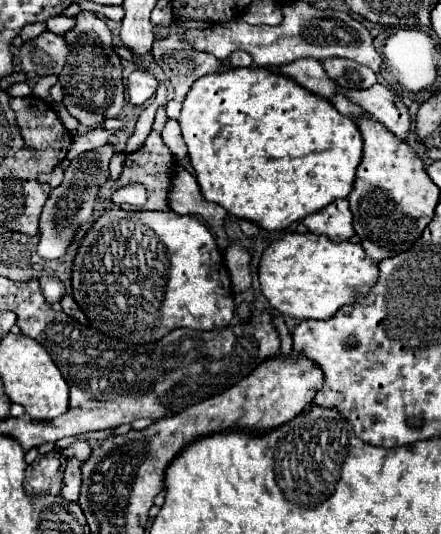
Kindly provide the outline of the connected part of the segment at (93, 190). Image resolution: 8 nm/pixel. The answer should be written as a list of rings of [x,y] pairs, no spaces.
[[[104,145],[92,151],[86,151],[82,155],[78,155],[76,159],[70,161],[68,171],[64,173],[64,181],[60,187],[52,189],[42,215],[40,215],[40,243],[38,243],[38,255],[44,259],[58,259],[66,253],[74,231],[80,227],[80,223],[84,223],[86,219],[92,217],[94,213],[94,197],[100,189],[100,185],[104,185],[110,179],[108,173],[108,163],[114,155],[112,145]]]

